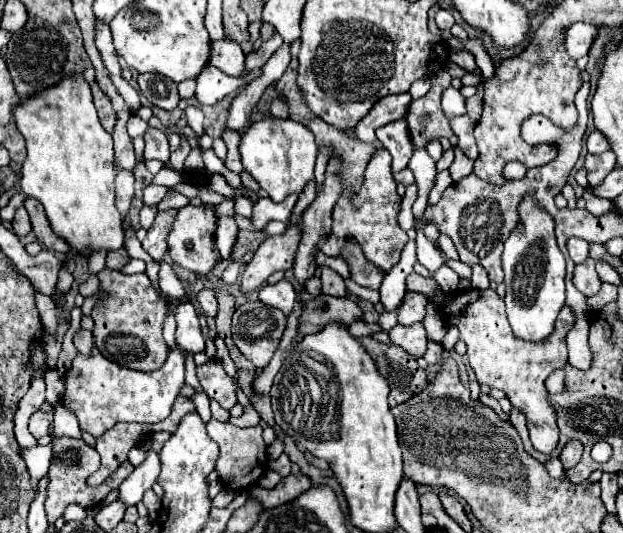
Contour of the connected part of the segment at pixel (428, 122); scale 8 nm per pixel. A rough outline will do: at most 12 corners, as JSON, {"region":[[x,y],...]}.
{"region":[[446,69],[432,75],[426,97],[412,101],[406,121],[414,147],[446,135],[456,143],[442,111],[450,87]]}

